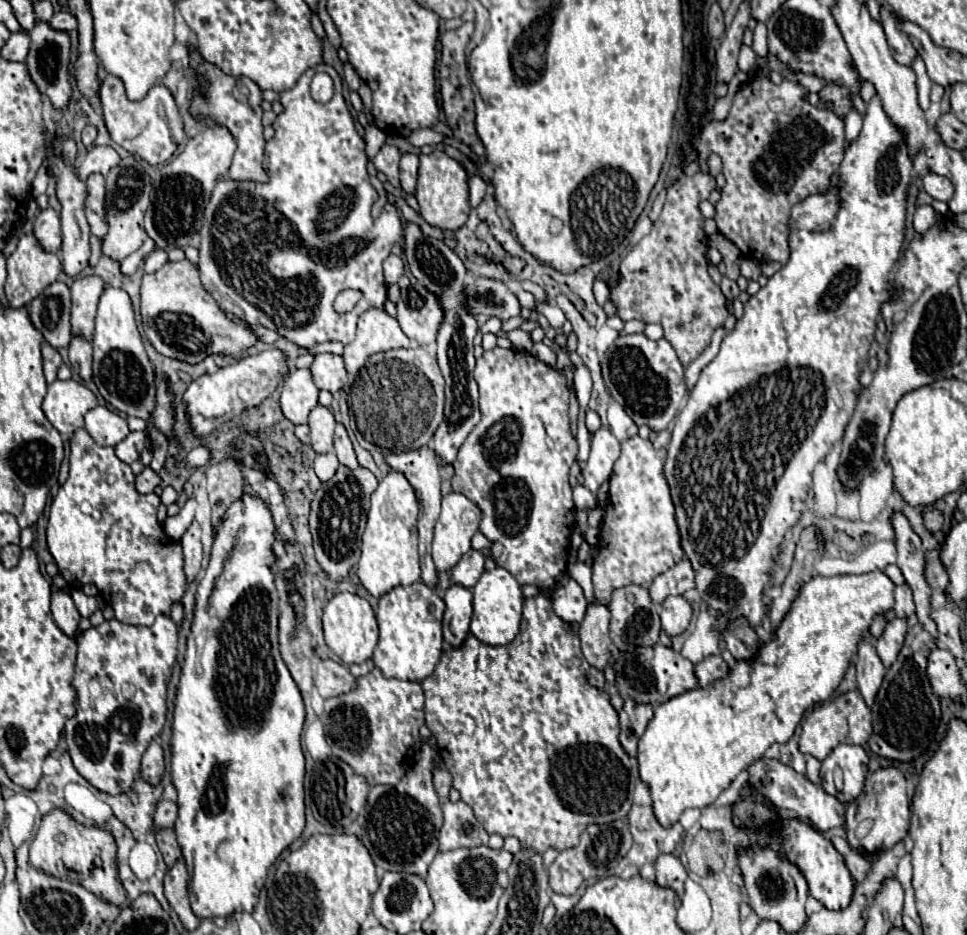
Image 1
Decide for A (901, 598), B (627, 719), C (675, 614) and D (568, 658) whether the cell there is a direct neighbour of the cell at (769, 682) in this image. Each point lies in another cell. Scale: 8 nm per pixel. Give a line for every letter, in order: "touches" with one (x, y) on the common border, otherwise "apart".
A: touches (893, 596)
B: touches (644, 731)
C: apart
D: touches (637, 768)

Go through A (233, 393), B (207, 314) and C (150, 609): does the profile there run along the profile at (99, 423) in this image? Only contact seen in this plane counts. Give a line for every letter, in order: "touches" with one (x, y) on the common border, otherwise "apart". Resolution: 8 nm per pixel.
A: apart
B: apart
C: touches (94, 440)

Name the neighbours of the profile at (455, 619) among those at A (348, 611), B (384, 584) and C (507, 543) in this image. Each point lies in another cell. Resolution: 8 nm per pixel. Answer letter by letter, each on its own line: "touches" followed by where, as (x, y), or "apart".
A: apart
B: apart
C: apart

